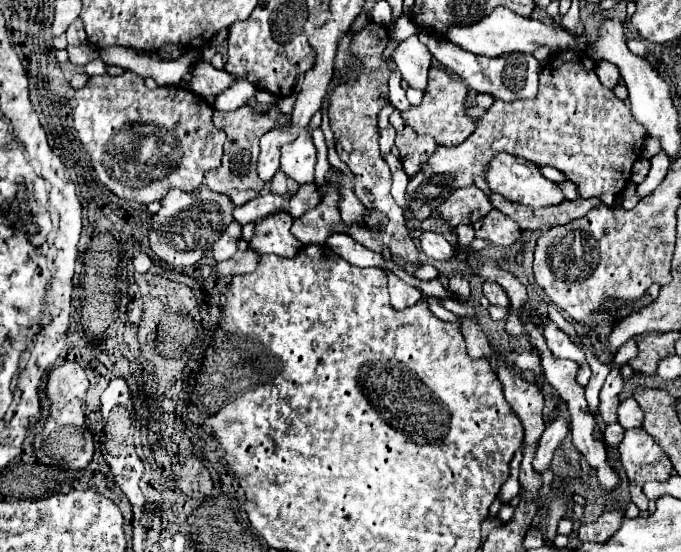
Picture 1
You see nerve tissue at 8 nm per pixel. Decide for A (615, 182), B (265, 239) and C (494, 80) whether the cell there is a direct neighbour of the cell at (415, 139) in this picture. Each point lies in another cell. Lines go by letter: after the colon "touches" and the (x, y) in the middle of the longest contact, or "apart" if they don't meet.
A: touches (424, 162)
B: apart
C: apart

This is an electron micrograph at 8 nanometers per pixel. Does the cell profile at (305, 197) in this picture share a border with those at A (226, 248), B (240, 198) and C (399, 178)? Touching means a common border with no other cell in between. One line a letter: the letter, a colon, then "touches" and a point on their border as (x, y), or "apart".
A: apart
B: apart
C: apart

